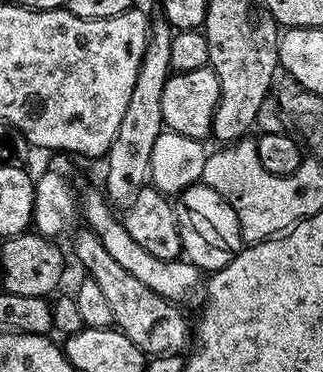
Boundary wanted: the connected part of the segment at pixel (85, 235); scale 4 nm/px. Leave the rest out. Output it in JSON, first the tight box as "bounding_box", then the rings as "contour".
{"bounding_box":[72,228,191,356],"contour":[[[81,228],[72,235],[73,254],[82,266],[84,273],[99,284],[100,291],[111,308],[112,325],[131,340],[146,356],[158,354],[181,354],[191,346],[191,322],[185,319],[186,311],[182,307],[168,302],[163,296],[151,292],[147,284],[135,280],[115,259],[109,255],[107,248],[88,228]]]}

